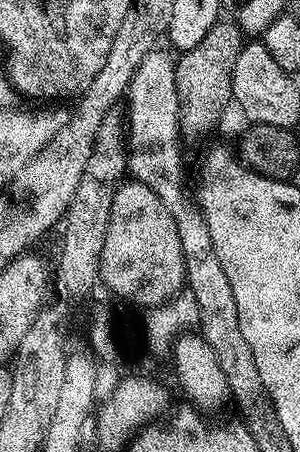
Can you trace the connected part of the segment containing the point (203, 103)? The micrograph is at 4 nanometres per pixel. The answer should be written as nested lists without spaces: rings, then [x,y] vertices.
[[[228,17],[217,19],[216,24],[194,45],[176,59],[176,84],[180,98],[180,130],[185,136],[204,135],[224,115],[232,98],[234,61],[242,53],[246,36],[239,24]]]

